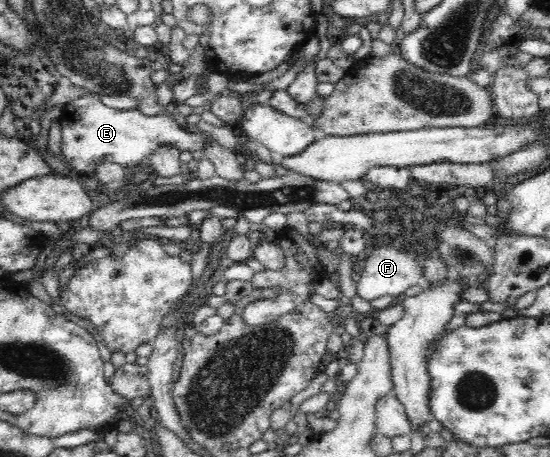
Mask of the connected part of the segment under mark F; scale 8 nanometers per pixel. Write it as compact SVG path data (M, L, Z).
M402 242L400 248L388 244L385 246L376 246L376 248L364 260L364 270L357 281L357 295L362 300L374 300L380 296L397 297L404 293L410 286L422 285L425 287L427 282L420 266L420 258L416 255L416 250L410 246L404 246Z

